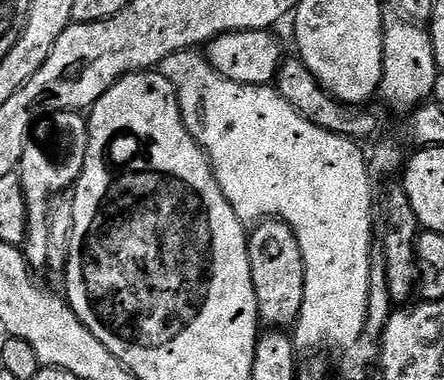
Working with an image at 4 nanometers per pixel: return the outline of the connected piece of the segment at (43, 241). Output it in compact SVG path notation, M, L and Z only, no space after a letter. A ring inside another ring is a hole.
M58 110L39 119L34 127L34 141L24 150L18 167L28 212L28 232L22 249L24 259L33 271L43 271L48 265L50 256L48 216L52 212L53 199L75 187L86 164L87 147L88 119L83 113L75 110Z

